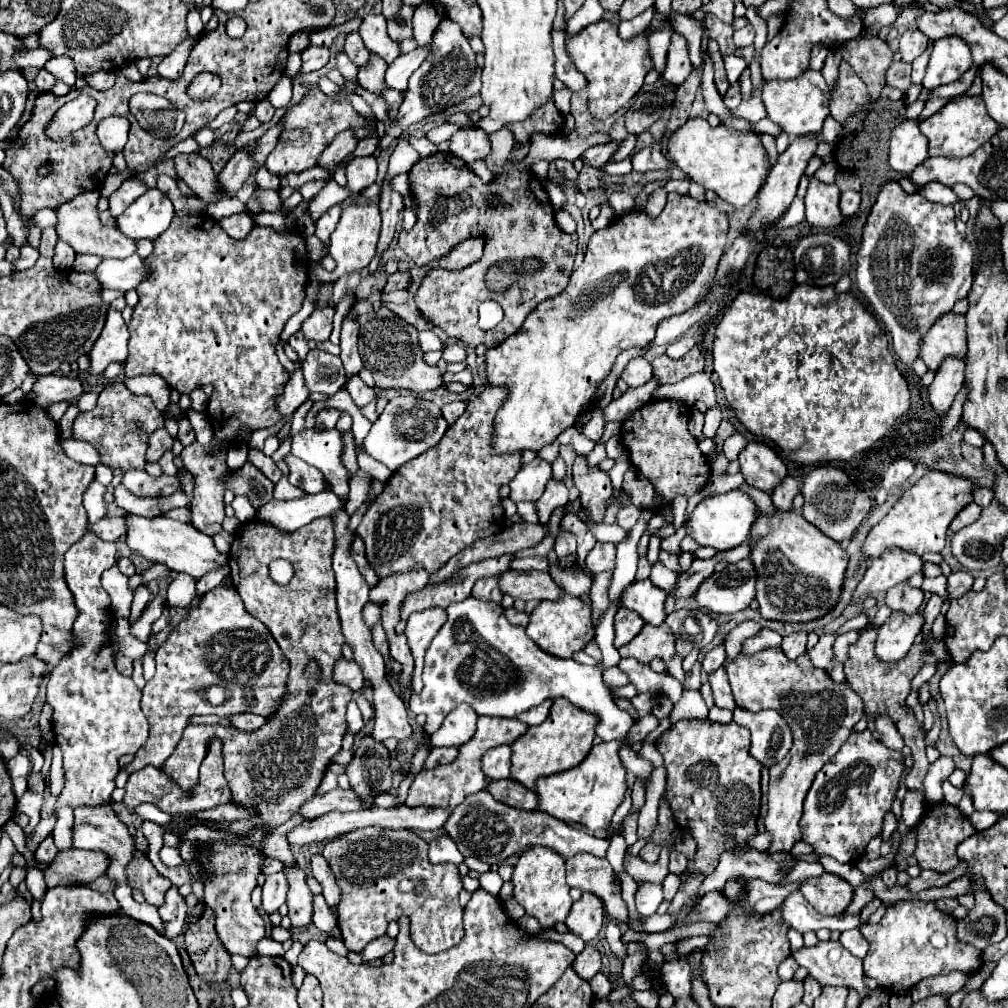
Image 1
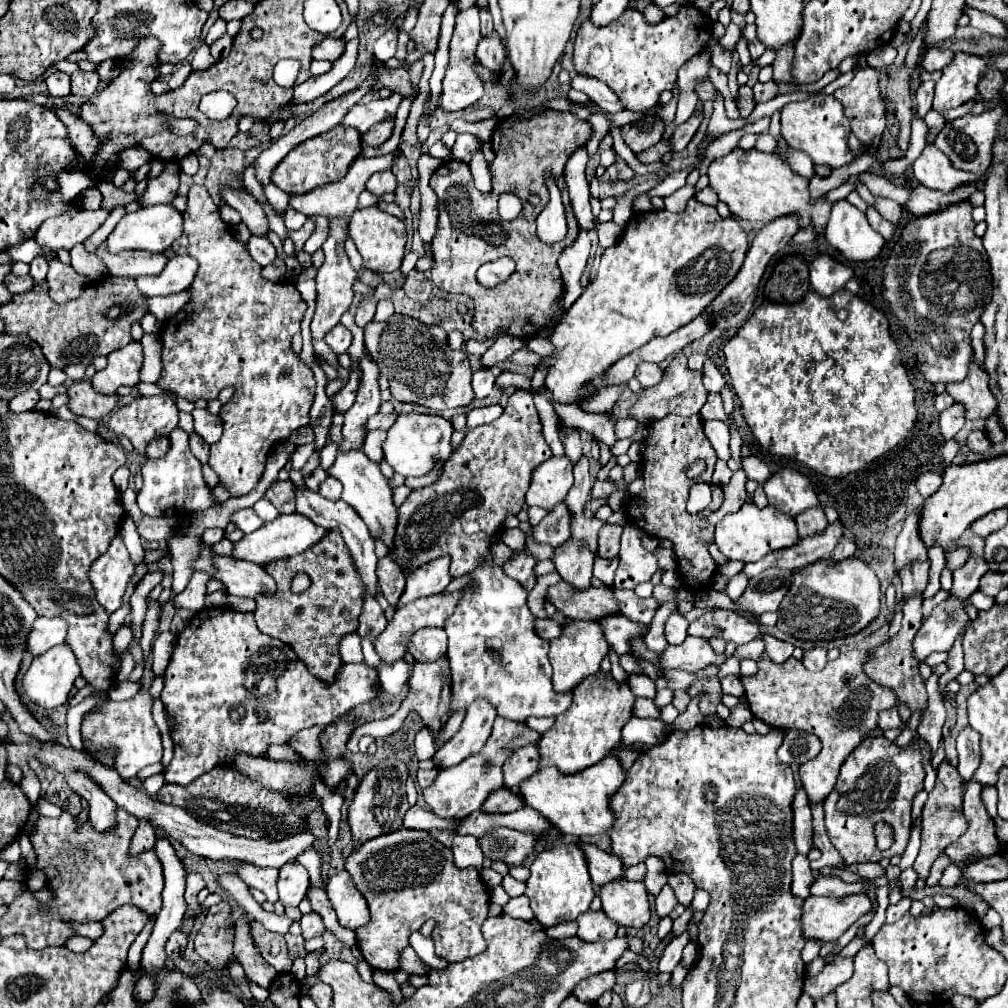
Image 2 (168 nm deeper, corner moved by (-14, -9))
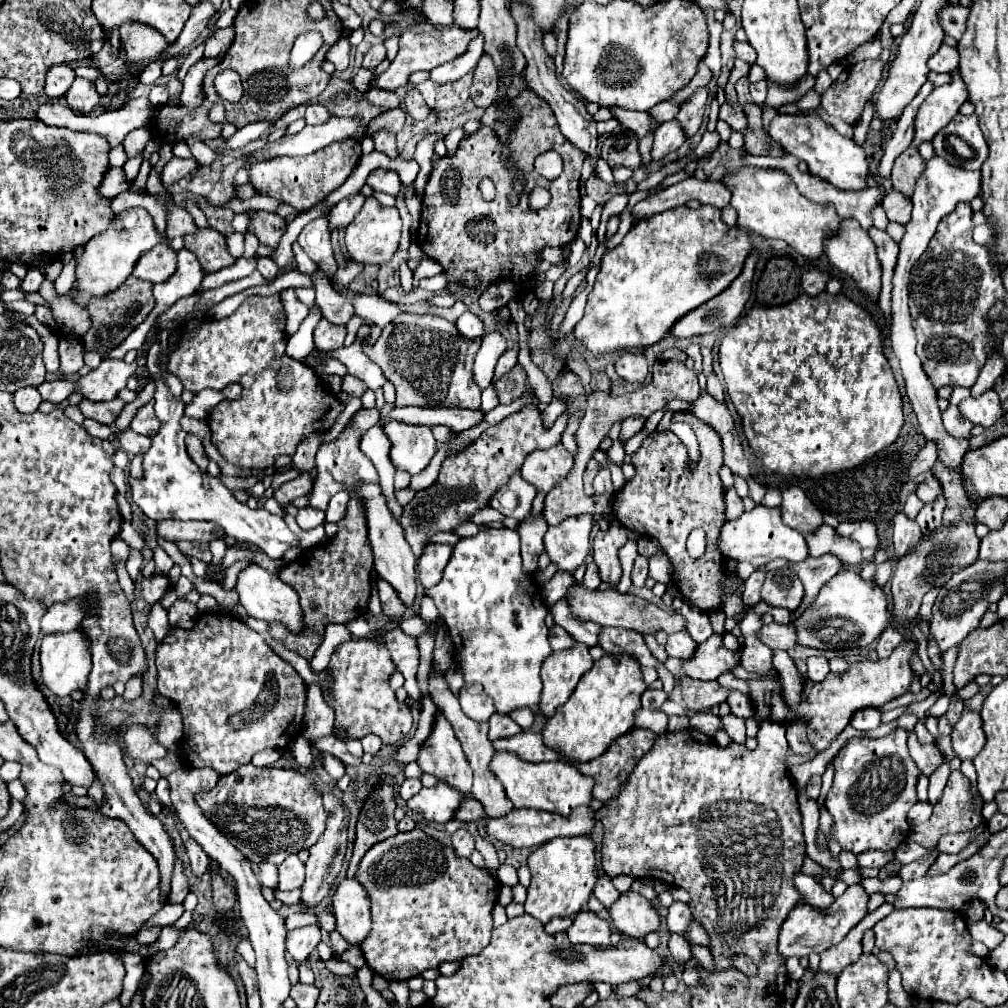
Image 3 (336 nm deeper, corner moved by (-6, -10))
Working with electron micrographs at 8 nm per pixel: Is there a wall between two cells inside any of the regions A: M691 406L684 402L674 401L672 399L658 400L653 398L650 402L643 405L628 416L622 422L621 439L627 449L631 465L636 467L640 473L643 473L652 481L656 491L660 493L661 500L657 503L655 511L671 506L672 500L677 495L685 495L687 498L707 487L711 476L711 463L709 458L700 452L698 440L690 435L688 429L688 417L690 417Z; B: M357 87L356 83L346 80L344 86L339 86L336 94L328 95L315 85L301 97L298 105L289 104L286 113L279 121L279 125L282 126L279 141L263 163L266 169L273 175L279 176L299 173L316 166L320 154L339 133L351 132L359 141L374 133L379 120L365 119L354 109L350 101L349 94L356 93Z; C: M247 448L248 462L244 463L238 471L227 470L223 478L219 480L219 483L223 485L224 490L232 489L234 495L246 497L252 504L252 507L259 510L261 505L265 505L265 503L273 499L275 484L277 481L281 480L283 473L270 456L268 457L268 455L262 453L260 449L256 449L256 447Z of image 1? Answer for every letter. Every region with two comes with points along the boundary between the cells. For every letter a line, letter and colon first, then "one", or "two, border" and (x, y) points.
A: one
B: one
C: two, border (248, 462), (251, 462), (271, 482), (275, 483)

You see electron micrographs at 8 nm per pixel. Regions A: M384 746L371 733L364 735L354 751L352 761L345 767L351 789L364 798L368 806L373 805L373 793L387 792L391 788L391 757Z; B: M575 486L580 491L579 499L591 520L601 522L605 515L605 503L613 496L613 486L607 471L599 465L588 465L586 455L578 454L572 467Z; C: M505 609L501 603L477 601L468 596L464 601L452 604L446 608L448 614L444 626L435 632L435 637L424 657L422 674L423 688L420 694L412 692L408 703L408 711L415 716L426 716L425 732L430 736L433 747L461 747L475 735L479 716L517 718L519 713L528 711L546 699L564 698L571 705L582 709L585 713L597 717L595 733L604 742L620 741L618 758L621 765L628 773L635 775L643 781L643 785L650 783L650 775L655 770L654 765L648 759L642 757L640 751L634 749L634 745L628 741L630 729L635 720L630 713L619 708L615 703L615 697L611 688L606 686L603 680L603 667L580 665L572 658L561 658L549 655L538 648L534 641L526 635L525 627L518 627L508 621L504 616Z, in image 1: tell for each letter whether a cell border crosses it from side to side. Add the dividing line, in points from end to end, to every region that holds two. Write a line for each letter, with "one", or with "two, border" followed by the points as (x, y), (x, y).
A: one
B: one
C: two, border (478, 716), (468, 704), (458, 704), (443, 719), (441, 725), (429, 735)

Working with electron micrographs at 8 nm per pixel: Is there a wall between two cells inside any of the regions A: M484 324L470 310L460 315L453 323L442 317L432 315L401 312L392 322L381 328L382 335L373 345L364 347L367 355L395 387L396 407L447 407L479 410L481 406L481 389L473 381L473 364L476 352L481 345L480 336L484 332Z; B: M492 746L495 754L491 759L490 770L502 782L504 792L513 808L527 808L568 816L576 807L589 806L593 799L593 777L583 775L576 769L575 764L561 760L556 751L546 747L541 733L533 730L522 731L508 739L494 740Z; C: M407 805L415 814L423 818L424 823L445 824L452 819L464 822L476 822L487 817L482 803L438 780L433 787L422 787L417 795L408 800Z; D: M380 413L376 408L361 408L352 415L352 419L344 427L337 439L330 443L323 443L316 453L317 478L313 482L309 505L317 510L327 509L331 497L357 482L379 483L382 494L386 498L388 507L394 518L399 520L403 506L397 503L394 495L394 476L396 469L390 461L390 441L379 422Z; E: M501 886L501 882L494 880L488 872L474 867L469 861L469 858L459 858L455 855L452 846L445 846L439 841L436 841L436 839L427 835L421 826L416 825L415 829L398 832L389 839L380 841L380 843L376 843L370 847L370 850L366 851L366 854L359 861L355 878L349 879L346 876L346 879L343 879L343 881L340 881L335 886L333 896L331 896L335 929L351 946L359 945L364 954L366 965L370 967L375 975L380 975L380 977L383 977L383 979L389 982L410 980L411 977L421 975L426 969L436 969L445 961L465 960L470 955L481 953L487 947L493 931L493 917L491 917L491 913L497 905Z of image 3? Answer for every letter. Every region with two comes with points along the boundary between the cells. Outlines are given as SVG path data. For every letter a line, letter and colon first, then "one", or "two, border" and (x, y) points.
A: two, border (455, 323), (456, 330), (462, 337), (475, 339), (477, 337), (479, 339)
B: two, border (495, 752), (509, 751), (530, 762), (559, 759)
C: two, border (465, 797), (459, 803), (453, 818)
D: two, border (378, 424), (374, 424), (361, 437), (358, 445), (359, 450), (375, 468), (378, 482)
E: two, border (355, 878), (365, 889), (370, 902), (370, 929), (359, 946)

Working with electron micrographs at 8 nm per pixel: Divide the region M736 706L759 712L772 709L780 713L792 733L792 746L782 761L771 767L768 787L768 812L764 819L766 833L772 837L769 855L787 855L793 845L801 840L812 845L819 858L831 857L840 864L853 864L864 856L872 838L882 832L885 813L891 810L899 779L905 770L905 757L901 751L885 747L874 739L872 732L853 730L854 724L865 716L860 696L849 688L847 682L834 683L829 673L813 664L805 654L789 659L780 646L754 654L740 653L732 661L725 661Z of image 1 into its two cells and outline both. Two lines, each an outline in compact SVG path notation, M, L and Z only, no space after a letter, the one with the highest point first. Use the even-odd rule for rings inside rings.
M780 646L764 649L764 651L754 654L741 652L732 661L725 661L723 666L726 669L737 707L752 712L765 711L766 709L777 711L782 719L786 720L792 733L792 746L790 746L788 754L784 756L782 761L769 769L768 812L764 819L766 833L772 837L772 845L767 850L767 854L787 855L791 853L790 850L793 845L801 841L802 832L799 821L803 812L803 803L816 774L827 761L831 760L831 757L836 756L836 752L839 752L841 745L848 740L850 733L852 733L854 724L865 716L861 698L853 692L853 689L849 688L847 682L834 683L829 673L808 660L807 655L802 654L796 659L789 659Z
M852 731L836 756L816 774L803 803L799 821L801 840L812 845L819 858L831 857L840 864L853 864L864 856L872 838L882 832L885 813L891 810L899 779L905 770L901 751L885 747L872 732Z

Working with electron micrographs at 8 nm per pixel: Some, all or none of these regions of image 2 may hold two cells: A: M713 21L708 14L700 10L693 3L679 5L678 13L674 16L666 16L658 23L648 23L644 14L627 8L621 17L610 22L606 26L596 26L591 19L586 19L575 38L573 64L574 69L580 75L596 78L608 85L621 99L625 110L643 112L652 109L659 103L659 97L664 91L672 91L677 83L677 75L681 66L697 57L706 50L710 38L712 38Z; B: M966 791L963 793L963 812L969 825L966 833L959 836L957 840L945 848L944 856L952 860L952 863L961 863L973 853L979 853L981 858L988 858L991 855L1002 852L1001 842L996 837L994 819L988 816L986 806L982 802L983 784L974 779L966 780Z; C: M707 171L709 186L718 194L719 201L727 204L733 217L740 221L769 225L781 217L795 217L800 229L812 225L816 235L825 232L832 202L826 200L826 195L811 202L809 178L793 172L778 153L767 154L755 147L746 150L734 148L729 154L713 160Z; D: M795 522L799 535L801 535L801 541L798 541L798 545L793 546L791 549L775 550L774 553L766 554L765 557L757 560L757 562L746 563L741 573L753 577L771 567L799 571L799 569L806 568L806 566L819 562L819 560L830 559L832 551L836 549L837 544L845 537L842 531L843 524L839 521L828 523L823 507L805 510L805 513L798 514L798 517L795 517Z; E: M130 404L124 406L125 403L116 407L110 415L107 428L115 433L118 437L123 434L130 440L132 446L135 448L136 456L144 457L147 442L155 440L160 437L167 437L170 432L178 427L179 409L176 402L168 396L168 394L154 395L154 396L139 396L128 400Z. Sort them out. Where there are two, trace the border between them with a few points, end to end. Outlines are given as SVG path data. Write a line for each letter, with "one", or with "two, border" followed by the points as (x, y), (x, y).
A: one
B: one
C: one
D: two, border (829, 523), (821, 532), (801, 538)
E: one

